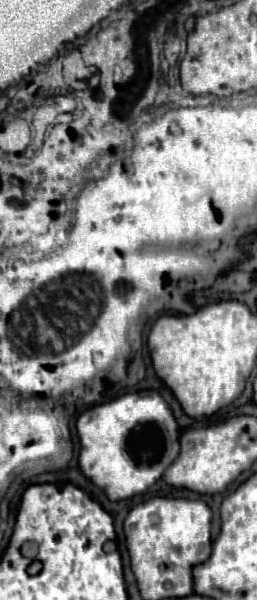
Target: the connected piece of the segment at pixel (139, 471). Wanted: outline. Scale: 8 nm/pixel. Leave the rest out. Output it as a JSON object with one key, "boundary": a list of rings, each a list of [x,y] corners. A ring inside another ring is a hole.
{"boundary":[[[155,391],[121,395],[83,411],[77,419],[81,439],[79,469],[109,501],[129,499],[151,487],[179,455],[179,427],[163,397]]]}

